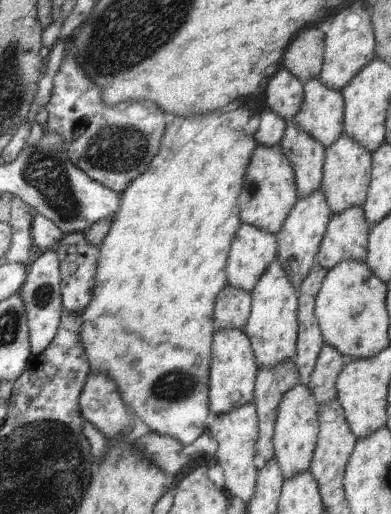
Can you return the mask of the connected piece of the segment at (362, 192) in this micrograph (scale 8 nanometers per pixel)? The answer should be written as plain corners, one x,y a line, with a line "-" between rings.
345,134
335,144
326,148
326,164
321,190
327,197
333,215
338,215
351,207
362,207
367,202
373,167
373,153

